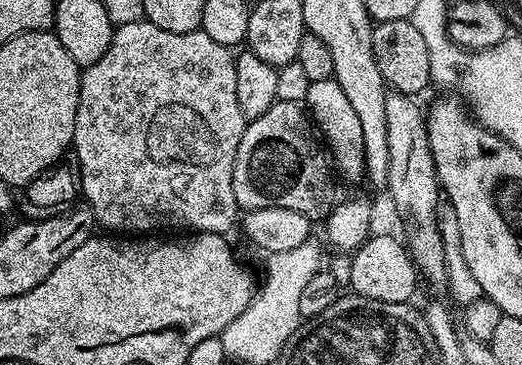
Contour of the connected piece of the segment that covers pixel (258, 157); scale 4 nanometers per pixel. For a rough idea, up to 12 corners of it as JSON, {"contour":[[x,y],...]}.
{"contour":[[300,104],[245,123],[237,209],[323,221],[333,161]]}

